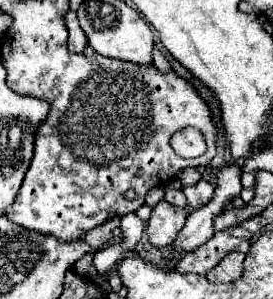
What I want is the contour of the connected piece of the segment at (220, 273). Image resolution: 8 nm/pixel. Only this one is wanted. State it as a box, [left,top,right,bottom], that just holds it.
[207,251,245,283]

